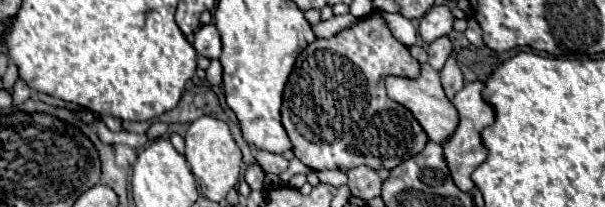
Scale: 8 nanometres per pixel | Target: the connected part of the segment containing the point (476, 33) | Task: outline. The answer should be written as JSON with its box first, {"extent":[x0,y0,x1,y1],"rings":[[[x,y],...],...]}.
{"extent":[465,16,483,47],"rings":[[[473,16],[468,19],[468,27],[465,31],[465,36],[472,45],[483,47],[483,32]]]}

